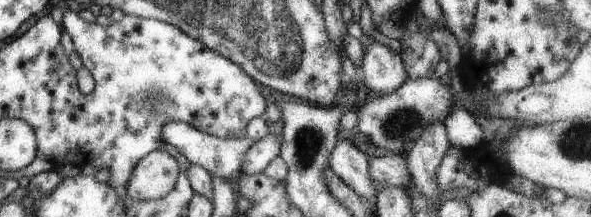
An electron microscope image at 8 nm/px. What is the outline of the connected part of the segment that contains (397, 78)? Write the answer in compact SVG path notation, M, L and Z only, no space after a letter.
M374 39L366 43L359 73L372 95L392 93L408 79L400 53L377 43Z

